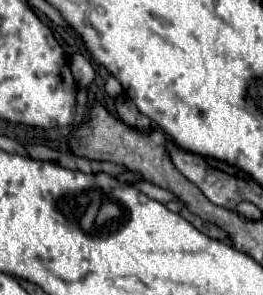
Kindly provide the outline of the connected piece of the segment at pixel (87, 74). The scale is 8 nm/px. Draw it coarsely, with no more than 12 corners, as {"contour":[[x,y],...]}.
{"contour":[[81,53],[71,55],[69,67],[77,85],[95,77],[91,63]]}

